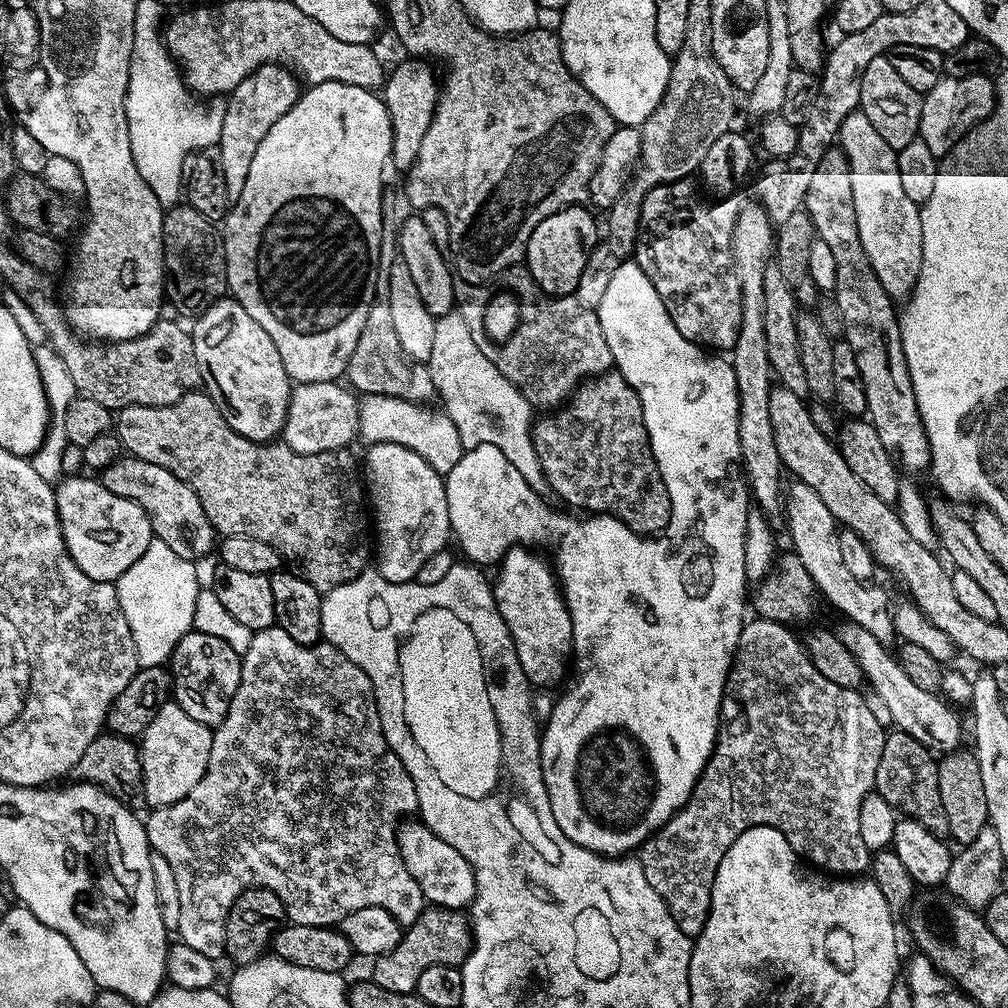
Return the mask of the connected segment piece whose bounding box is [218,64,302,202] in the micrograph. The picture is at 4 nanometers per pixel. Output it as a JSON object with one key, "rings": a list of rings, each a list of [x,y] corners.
{"rings":[[[263,64],[242,78],[233,92],[227,93],[228,104],[223,105],[222,134],[218,147],[229,201],[234,202],[242,194],[242,186],[246,186],[246,178],[250,175],[250,162],[254,162],[254,150],[258,150],[262,138],[270,134],[270,126],[274,126],[274,122],[278,122],[278,118],[282,118],[282,114],[298,102],[301,91],[296,73],[283,64]]]}

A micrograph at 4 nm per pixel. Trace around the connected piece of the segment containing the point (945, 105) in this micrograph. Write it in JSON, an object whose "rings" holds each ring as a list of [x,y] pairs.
{"rings":[[[991,75],[954,78],[945,76],[934,90],[923,93],[922,118],[918,139],[926,142],[930,154],[943,158],[963,136],[983,122],[996,108],[996,85]]]}

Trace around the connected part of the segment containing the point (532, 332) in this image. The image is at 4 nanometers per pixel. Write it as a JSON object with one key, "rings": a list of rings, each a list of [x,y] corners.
{"rings":[[[527,272],[524,292],[520,292],[520,296],[528,300],[528,340],[482,342],[482,330],[476,328],[474,342],[478,350],[482,350],[482,354],[486,354],[486,358],[490,358],[490,362],[494,362],[494,366],[498,366],[498,370],[514,382],[533,409],[556,410],[583,381],[600,376],[613,367],[610,346],[606,346],[606,334],[602,334],[595,311],[582,306],[575,295],[550,296]]]}

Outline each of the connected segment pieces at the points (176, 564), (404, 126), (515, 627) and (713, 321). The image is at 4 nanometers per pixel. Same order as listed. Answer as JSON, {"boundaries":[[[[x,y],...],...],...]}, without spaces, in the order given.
{"boundaries":[[[[153,537],[146,553],[116,581],[119,606],[134,636],[140,668],[163,667],[178,642],[193,629],[194,607],[202,591],[196,568],[193,561],[179,557],[166,542]]],[[[404,58],[396,69],[387,73],[382,99],[390,114],[392,127],[391,167],[396,167],[400,174],[407,173],[418,158],[418,149],[422,147],[422,138],[426,138],[426,130],[430,130],[430,122],[436,113],[436,102],[440,99],[441,85],[438,76],[432,73],[429,61],[424,58]]],[[[524,546],[511,548],[498,566],[501,572],[492,589],[497,610],[510,630],[523,673],[529,684],[540,689],[556,685],[563,678],[567,666],[569,669],[573,653],[573,624],[559,579],[549,561],[538,555]]],[[[692,178],[675,180],[648,191],[640,207],[634,263],[654,282],[678,334],[705,350],[730,350],[742,326],[742,290],[734,274],[725,280],[719,275],[732,264],[733,228],[742,202],[733,194],[713,201],[712,206],[704,204],[695,183]]]]}

